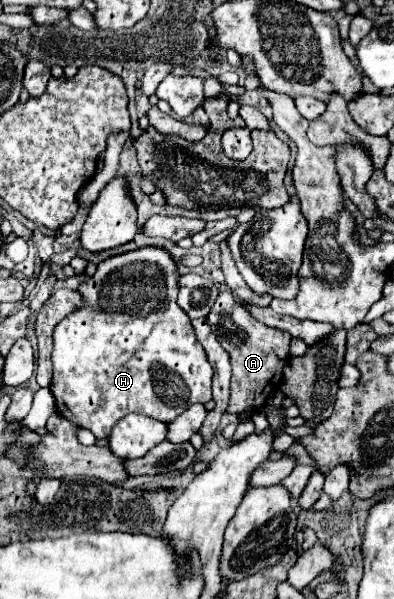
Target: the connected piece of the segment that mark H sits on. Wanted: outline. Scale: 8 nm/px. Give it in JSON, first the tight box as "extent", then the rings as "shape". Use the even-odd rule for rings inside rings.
{"extent":[50,246,212,438],"shape":[[[144,246],[102,260],[94,276],[78,286],[84,306],[54,328],[54,376],[50,388],[58,414],[80,428],[92,430],[96,438],[106,438],[114,424],[130,412],[172,422],[192,404],[212,400],[212,366],[196,340],[190,316],[176,302],[178,278],[178,264],[166,248]]]}

